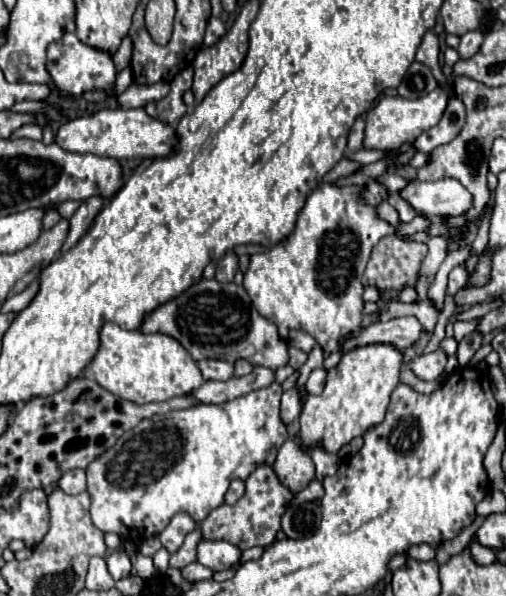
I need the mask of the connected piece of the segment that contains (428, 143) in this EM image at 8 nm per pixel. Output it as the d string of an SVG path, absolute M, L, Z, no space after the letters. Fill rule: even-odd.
M454 96L448 100L448 108L446 108L442 120L436 126L432 126L430 130L426 130L424 134L420 134L412 142L412 148L418 152L430 154L436 146L452 142L452 138L456 138L456 134L462 130L462 126L464 126L464 104Z

